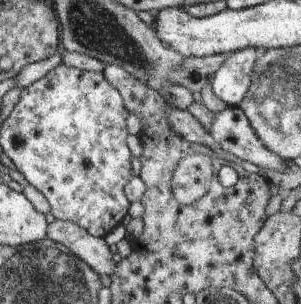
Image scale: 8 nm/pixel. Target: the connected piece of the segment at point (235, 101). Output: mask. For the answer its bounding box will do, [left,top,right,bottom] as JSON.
[213,47,258,107]

